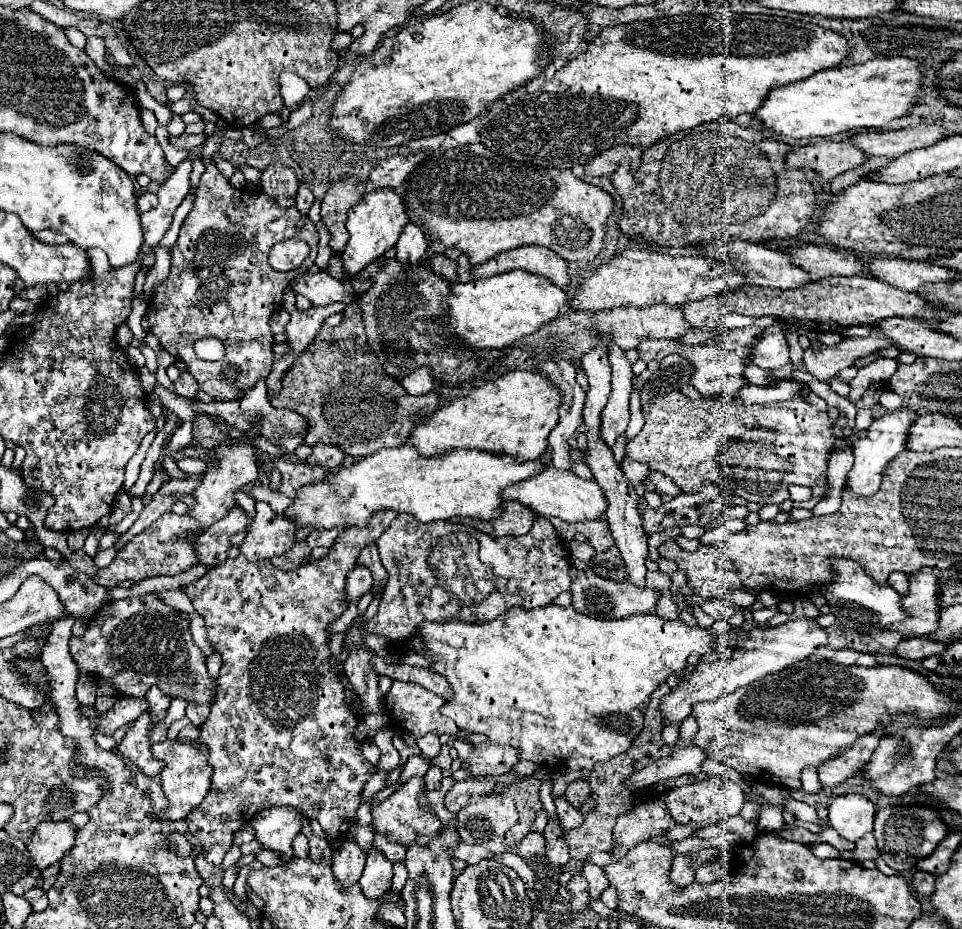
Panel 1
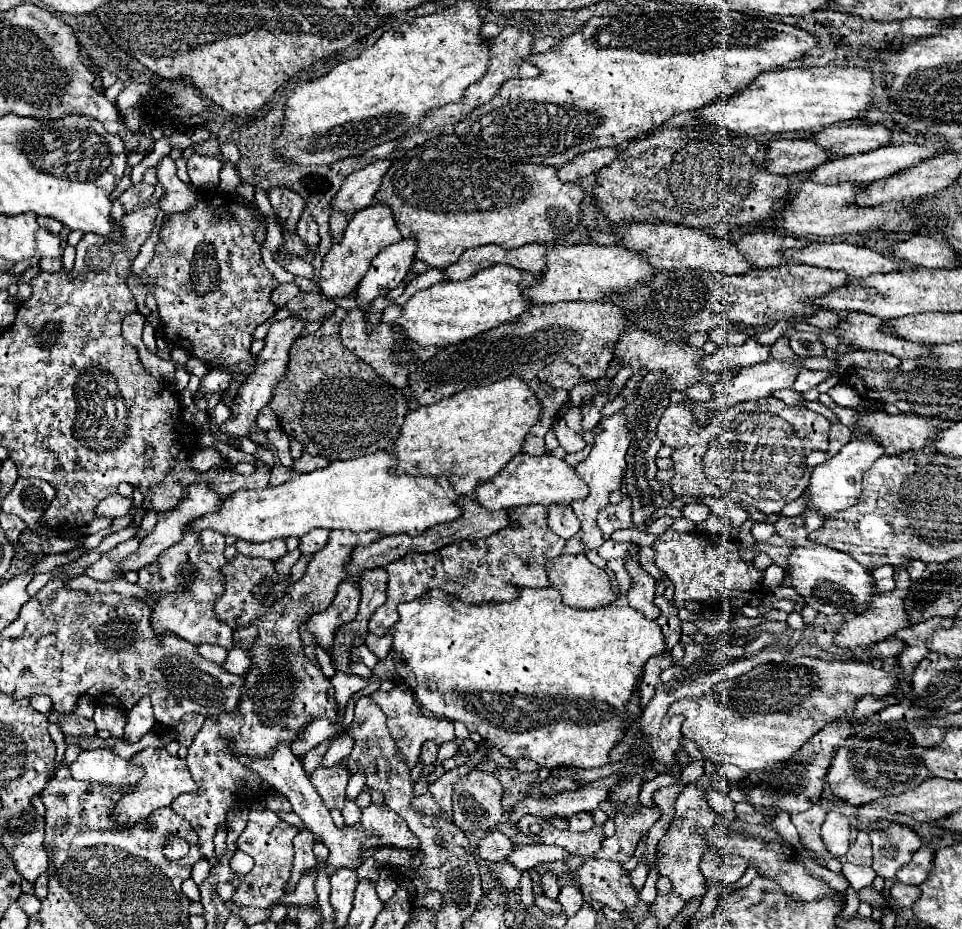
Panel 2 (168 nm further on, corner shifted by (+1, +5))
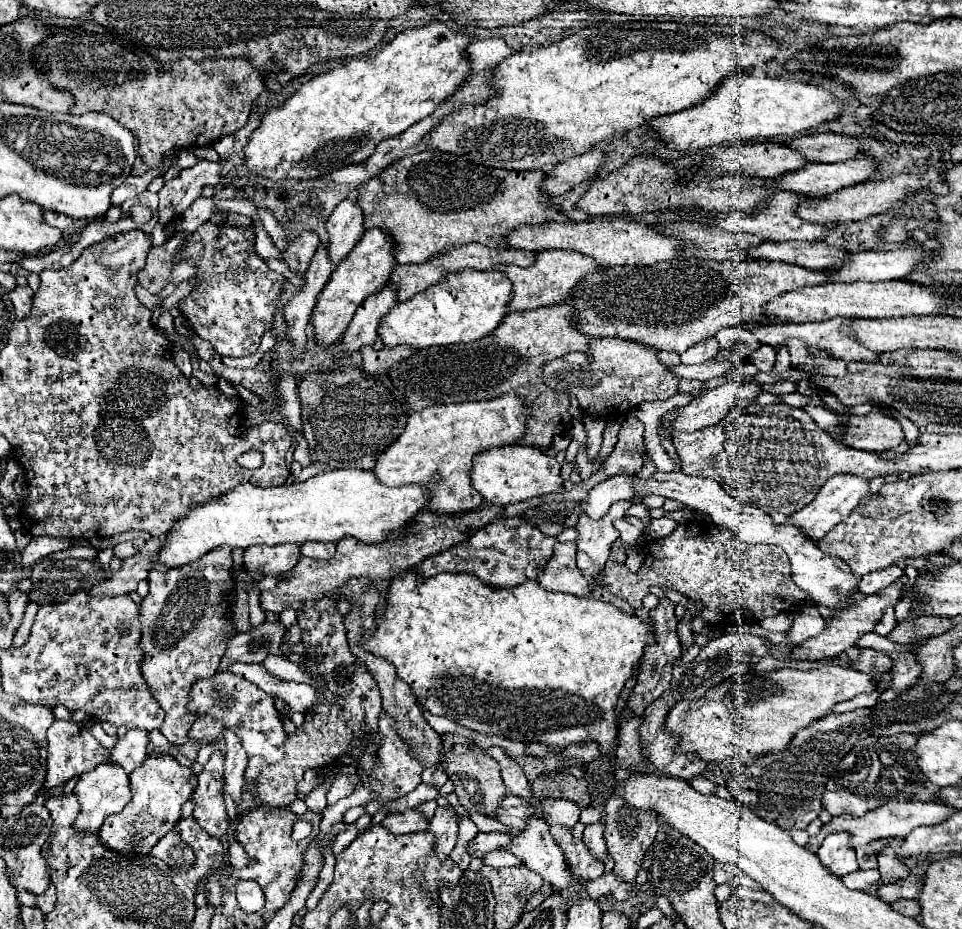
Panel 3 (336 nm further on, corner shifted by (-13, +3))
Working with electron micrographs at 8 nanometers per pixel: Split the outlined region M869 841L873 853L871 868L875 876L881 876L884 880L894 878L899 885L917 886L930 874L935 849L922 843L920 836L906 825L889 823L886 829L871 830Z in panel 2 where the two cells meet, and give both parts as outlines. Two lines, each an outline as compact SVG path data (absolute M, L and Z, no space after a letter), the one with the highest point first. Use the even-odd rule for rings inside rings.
M889 823L886 829L869 832L872 844L872 871L884 880L894 878L896 871L910 863L912 855L923 846L920 836L906 825Z
M923 843L923 846L912 855L910 863L905 863L896 871L894 876L896 883L910 886L921 885L932 870L934 851L935 849L930 845Z

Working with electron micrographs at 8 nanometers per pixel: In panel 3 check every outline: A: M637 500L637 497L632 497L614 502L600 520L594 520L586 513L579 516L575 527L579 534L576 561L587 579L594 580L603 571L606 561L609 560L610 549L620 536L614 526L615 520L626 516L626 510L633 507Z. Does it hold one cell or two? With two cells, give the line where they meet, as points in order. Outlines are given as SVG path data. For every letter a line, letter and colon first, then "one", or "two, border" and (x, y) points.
A: one

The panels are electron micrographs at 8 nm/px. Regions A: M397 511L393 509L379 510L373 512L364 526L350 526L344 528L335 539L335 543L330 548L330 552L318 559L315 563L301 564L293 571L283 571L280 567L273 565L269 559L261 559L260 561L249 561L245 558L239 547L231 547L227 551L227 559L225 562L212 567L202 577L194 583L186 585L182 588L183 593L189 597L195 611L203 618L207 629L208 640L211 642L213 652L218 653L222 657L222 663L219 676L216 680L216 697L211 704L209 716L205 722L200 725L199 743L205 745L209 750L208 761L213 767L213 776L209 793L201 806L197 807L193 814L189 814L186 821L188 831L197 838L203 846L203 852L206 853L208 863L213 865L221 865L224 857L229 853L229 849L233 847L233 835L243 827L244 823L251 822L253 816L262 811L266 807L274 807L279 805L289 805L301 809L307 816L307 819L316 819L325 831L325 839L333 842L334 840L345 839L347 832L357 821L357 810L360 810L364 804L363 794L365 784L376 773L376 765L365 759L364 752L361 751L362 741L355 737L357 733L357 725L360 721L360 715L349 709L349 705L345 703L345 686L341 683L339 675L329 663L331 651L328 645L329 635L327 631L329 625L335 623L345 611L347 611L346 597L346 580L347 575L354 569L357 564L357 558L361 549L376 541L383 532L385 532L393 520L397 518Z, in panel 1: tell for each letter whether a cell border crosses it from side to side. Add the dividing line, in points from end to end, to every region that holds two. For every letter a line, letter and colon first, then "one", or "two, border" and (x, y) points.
A: one

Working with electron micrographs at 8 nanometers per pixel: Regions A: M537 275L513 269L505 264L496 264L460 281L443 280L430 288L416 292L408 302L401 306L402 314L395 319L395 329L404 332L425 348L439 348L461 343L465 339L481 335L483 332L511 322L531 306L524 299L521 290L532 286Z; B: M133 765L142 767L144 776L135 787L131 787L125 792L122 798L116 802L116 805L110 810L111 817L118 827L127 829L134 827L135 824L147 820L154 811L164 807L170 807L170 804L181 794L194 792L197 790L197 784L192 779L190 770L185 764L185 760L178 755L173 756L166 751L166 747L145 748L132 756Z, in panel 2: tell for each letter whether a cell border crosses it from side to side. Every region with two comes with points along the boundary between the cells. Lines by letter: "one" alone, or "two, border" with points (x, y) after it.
A: one
B: one

